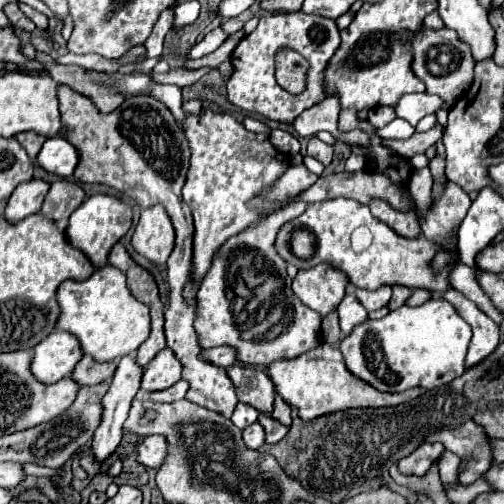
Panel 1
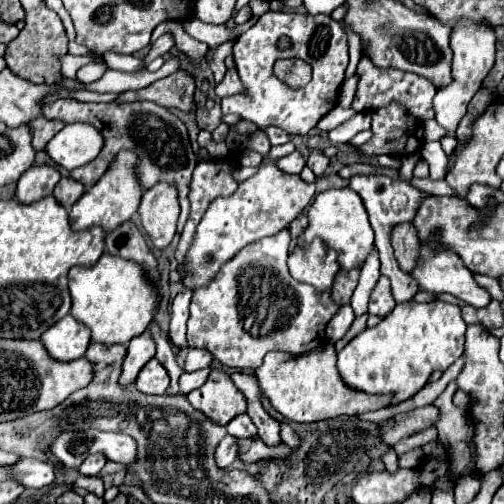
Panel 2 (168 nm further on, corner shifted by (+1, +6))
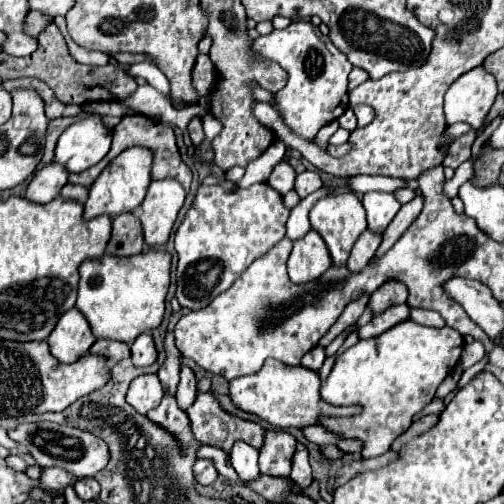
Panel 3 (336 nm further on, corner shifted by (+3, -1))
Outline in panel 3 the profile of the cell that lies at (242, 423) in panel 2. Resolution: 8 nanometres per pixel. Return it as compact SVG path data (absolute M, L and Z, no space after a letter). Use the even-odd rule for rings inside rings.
M236 440L232 450L230 450L230 460L234 470L242 480L252 480L260 474L258 470L258 450L250 446L244 440Z

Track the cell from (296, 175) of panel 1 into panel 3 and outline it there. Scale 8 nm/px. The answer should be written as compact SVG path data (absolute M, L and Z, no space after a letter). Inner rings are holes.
M268 182L252 184L232 194L220 186L202 184L174 238L178 252L176 298L180 306L198 310L228 290L258 256L284 238L288 216L290 208L284 206L282 194Z

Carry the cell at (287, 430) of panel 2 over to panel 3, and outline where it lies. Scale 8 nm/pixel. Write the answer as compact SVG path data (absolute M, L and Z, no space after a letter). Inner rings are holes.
M298 442L298 448L296 448L296 452L294 452L292 458L294 458L294 462L292 462L290 478L300 488L306 488L312 482L312 470L310 470L310 464L308 464L308 450L306 450L306 446Z

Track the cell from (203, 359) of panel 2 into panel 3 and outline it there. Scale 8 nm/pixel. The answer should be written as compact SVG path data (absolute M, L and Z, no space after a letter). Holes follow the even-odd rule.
M186 364L180 370L180 382L178 382L178 388L176 388L176 400L178 400L180 408L184 408L184 410L196 400L196 374Z

